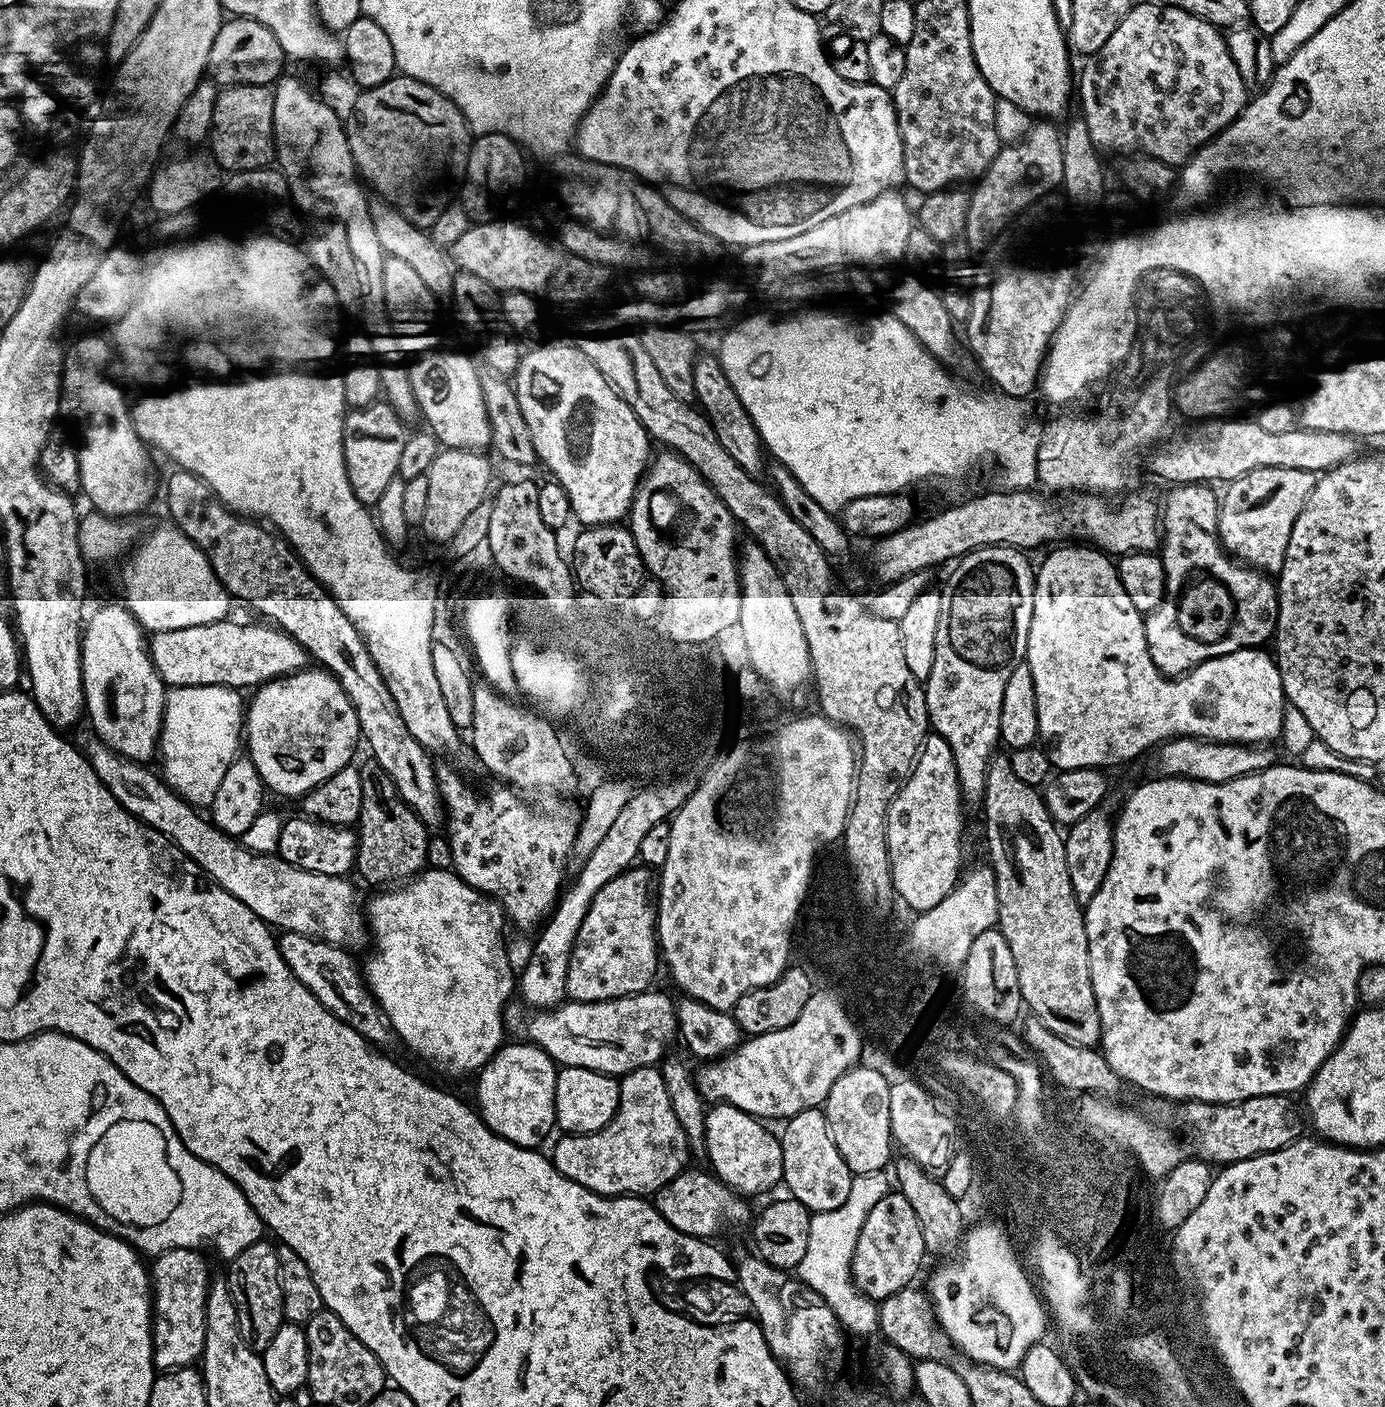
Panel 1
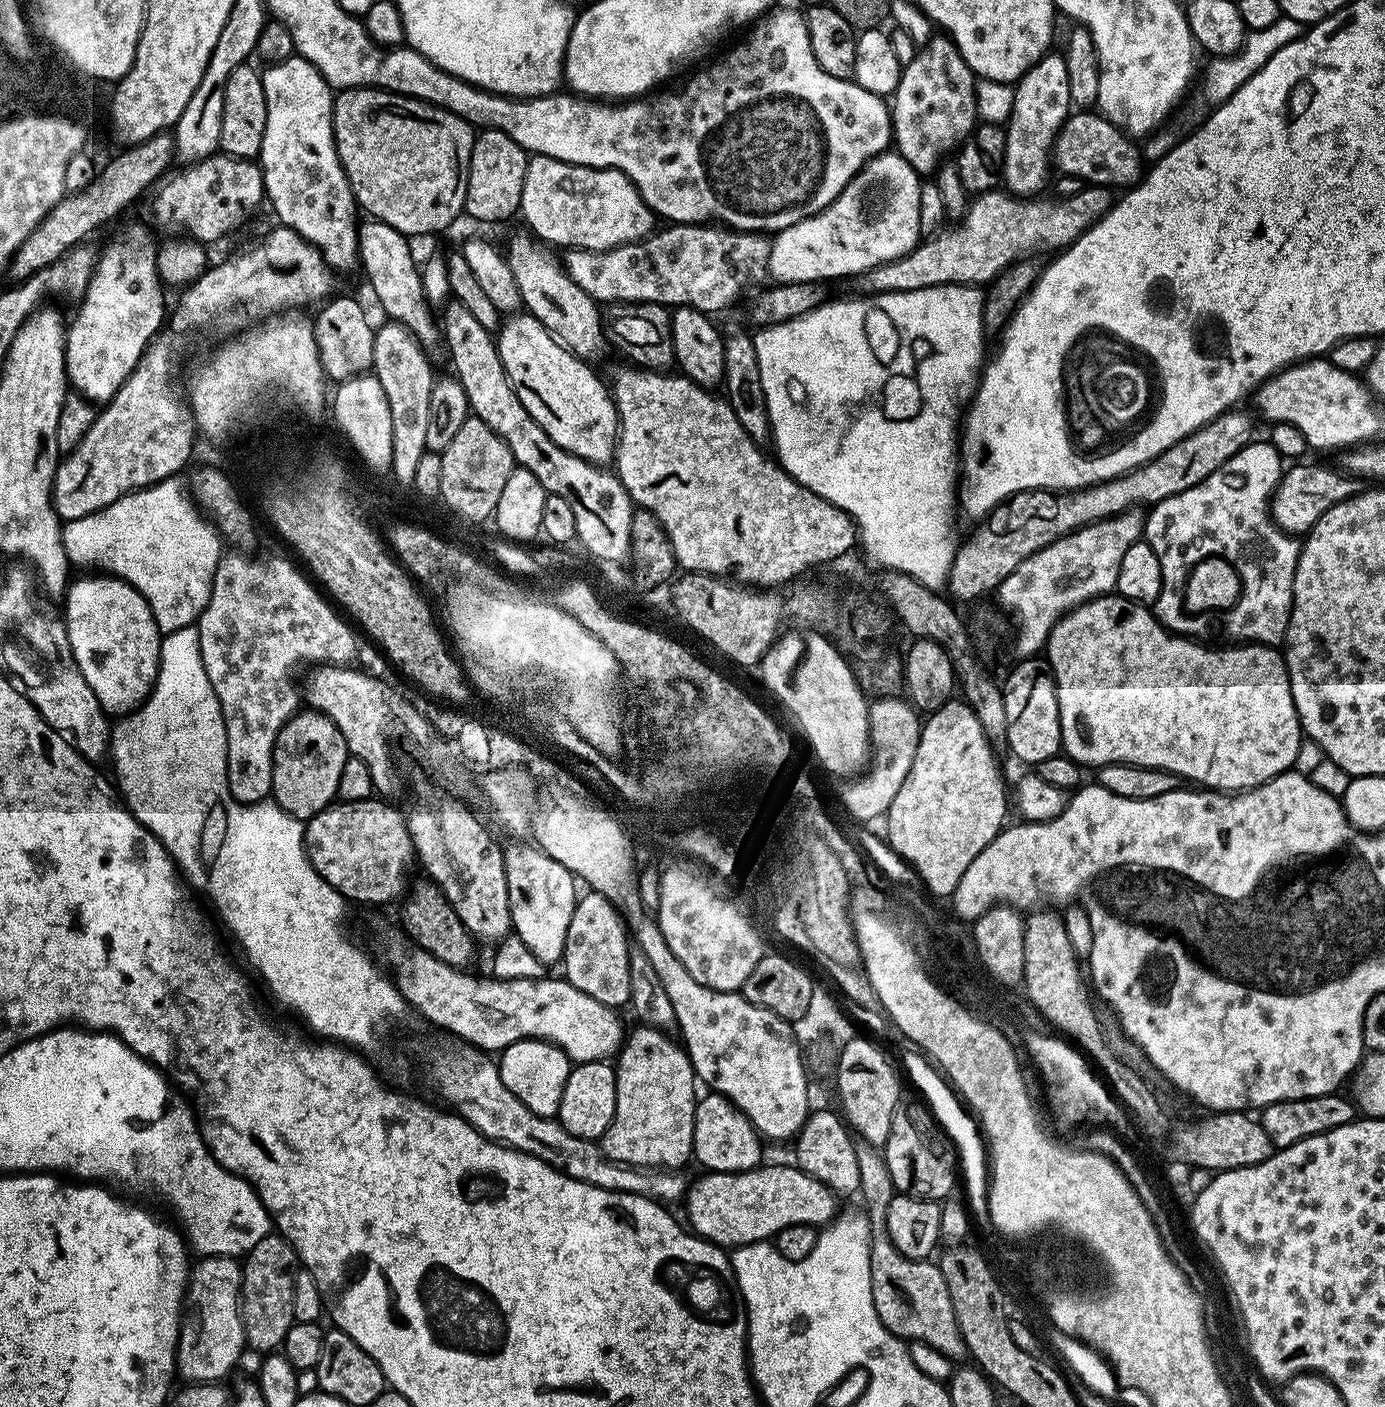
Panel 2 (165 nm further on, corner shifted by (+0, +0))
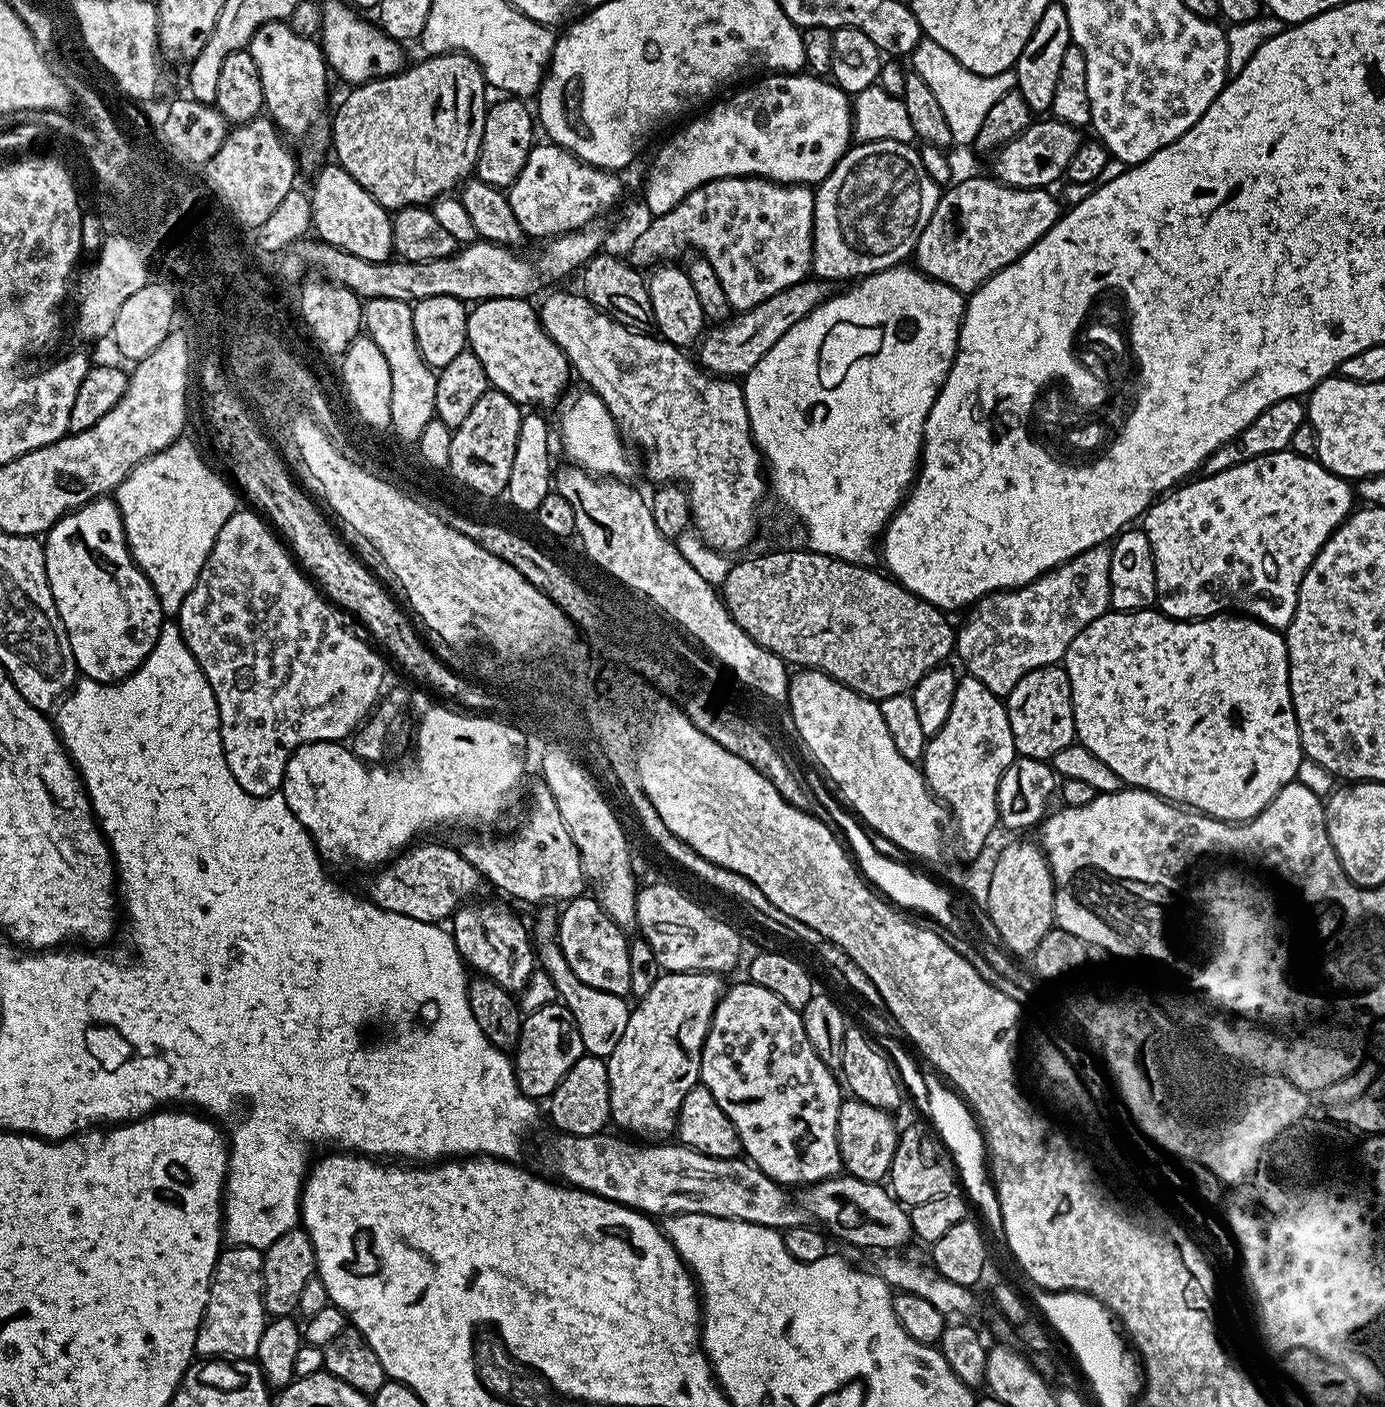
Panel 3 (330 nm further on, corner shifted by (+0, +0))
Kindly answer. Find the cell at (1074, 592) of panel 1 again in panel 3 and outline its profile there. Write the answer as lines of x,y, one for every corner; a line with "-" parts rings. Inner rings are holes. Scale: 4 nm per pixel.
1109,610
1094,622
1090,622
1090,626
1086,626
1086,630
1082,630
1078,634
1078,638
1074,638
1074,642
1070,642
1070,646
1064,655
1062,666
1068,671
1068,677
1070,678
1072,709
1074,710
1074,722
1076,723
1076,740
1084,744
1086,750
1090,750
1090,754
1094,754
1094,758
1102,758
1102,762
1106,762
1106,766
1110,766
1110,770
1114,770
1114,774
1118,774
1118,778
1125,785
1153,792
1153,794
1161,796
1164,800
1171,800
1177,806
1202,812
1205,816
1213,816
1219,820
1243,822
1254,819
1259,812
1266,810
1268,803
1287,784
1295,781
1296,771
1302,759
1302,749
1300,746
1300,731
1298,730
1298,722
1296,721
1294,706
1292,705
1292,695
1290,694
1290,682
1288,681
1288,641
1277,629
1267,628
1260,620
1254,620
1247,614
1217,614
1206,616
1199,620
1174,620
1171,616
1165,616
1159,610
1145,610
1143,612
1117,612

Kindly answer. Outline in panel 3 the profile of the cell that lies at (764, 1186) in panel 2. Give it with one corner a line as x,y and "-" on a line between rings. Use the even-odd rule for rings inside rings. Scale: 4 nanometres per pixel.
847,1174
832,1176
829,1180
819,1180
816,1184
807,1185
798,1196
798,1203
809,1217
812,1216
817,1225
829,1237
841,1240
844,1244
853,1244
856,1248
884,1248
880,1250
900,1250
907,1240
913,1239
912,1223
905,1205
901,1204
883,1183
871,1184

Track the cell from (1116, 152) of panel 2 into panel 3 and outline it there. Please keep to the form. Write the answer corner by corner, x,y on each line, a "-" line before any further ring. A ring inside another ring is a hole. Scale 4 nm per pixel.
1055,118
1037,119
1026,130
1022,130
1018,138
995,153
993,160
996,161
992,164
991,175
1010,188
1048,188
1059,176
1063,177
1067,173
1070,158
1074,158
1081,143
1081,129

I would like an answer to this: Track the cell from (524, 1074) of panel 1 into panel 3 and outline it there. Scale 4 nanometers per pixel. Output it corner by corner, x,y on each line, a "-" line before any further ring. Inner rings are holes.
555,1002
542,1006
524,1016
524,1025
520,1031
520,1041
514,1049
514,1067
518,1086
527,1096
547,1098
552,1091
566,1078
570,1066
586,1055
582,1046
582,1034
578,1034
578,1026
563,1004

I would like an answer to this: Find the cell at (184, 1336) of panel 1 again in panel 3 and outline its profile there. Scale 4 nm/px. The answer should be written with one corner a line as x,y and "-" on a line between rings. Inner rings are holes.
225,1247
212,1275
210,1298
196,1339
196,1356
230,1360
255,1357
265,1323
263,1251
259,1248

